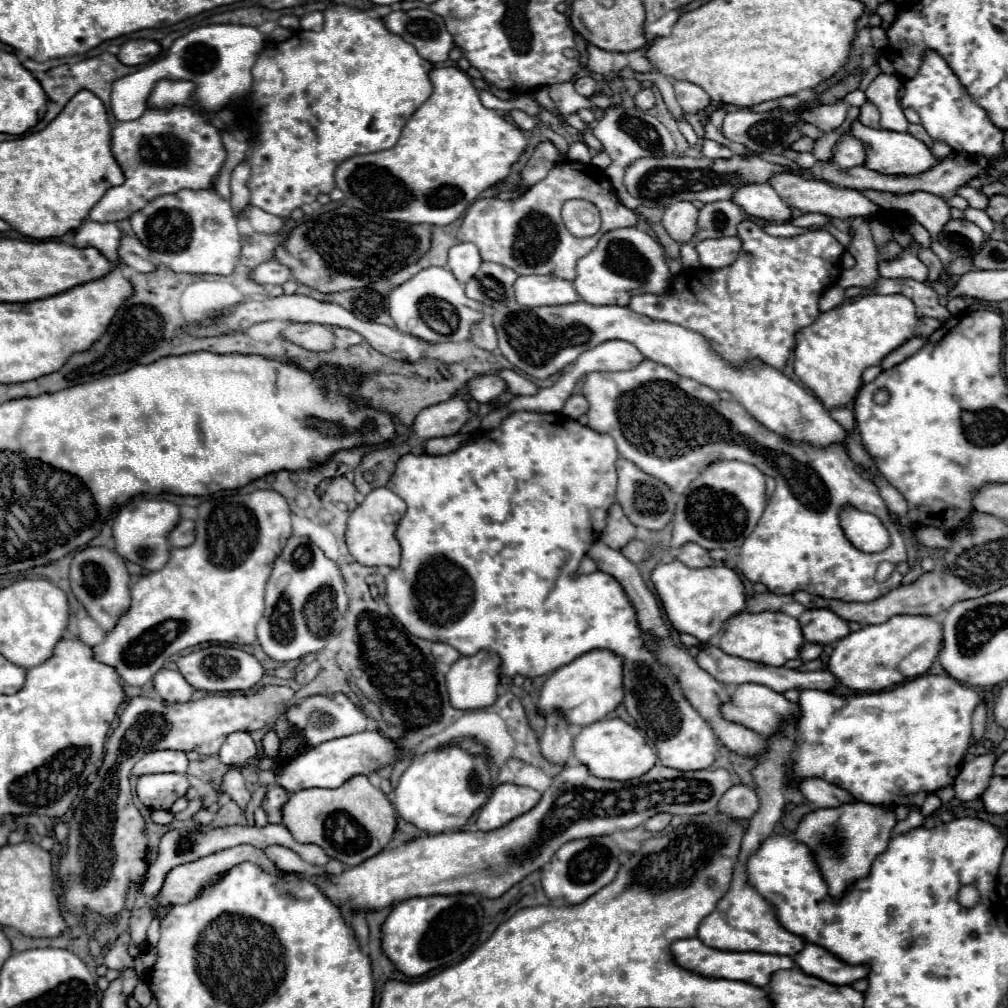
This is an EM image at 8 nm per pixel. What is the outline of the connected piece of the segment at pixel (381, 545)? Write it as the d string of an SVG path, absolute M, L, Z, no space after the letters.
M388 487L372 489L362 501L362 505L358 505L348 517L346 543L348 543L350 555L366 567L382 567L382 565L392 567L392 569L398 567L400 565L400 543L396 543L394 531L404 511L406 511L406 503L396 493L392 493Z

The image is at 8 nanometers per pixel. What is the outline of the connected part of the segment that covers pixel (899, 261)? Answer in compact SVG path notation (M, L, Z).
M902 251L894 259L880 261L880 275L882 277L904 277L904 279L916 279L916 281L926 281L928 277L928 267L918 259L916 253L912 251Z

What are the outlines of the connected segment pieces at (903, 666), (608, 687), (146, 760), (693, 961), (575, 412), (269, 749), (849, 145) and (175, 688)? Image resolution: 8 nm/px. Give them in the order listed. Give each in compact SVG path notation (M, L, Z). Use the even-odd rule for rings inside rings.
M896 615L880 625L866 625L860 631L854 631L840 639L828 659L828 671L838 679L838 685L844 685L848 689L866 693L866 691L884 691L898 683L904 683L908 679L914 679L918 675L928 673L932 667L936 655L942 647L942 625L932 617L922 615Z
M590 651L572 663L556 669L540 687L536 711L542 717L550 713L560 713L568 725L588 725L600 721L610 711L614 711L624 697L622 675L620 675L620 657L610 651Z
M150 751L132 769L132 775L146 773L186 773L188 757L184 751Z
M698 937L692 939L682 939L676 941L672 945L672 953L676 957L676 961L694 971L700 973L704 977L722 977L722 979L736 979L736 981L746 981L754 987L766 987L768 979L772 975L772 971L780 971L780 969L790 969L794 967L792 957L786 955L764 955L764 953L736 953L736 951L720 951L714 947L704 945Z
M572 395L562 407L562 415L570 417L570 419L578 419L586 411L588 411L588 401L582 395Z
M269 730L262 741L264 755L267 757L275 757L280 750L280 739L273 730Z
M844 131L834 149L832 149L832 161L842 169L842 171L848 171L852 167L858 167L858 165L864 165L866 161L866 149L864 149L864 143L856 137L850 135L850 131Z
M160 669L154 675L154 689L156 693L170 703L182 703L182 701L190 701L192 697L192 685L186 683L186 679L178 673L178 671L170 671L170 669Z

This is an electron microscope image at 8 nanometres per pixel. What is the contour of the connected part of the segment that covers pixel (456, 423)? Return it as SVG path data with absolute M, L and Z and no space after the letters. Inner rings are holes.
M454 397L450 401L422 409L414 423L410 439L432 439L432 437L450 437L460 431L460 427L472 417L466 401Z

